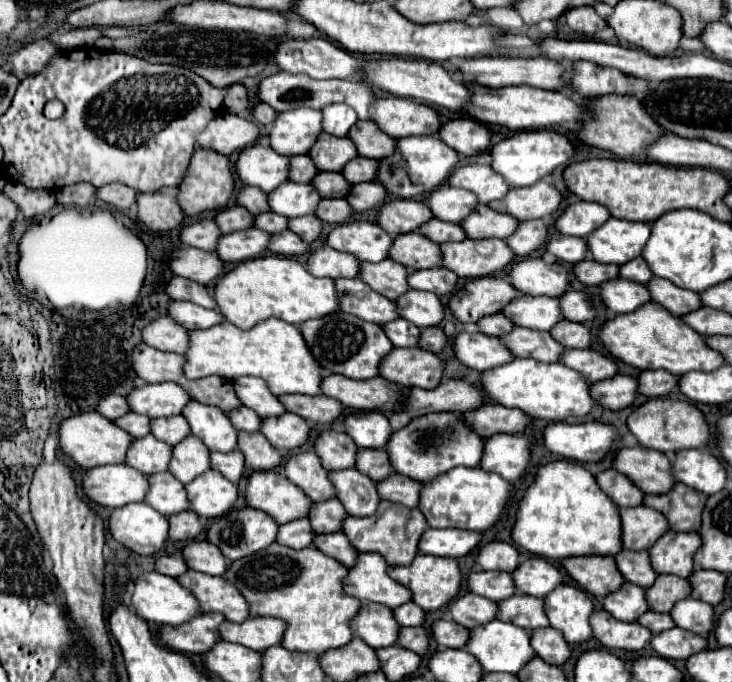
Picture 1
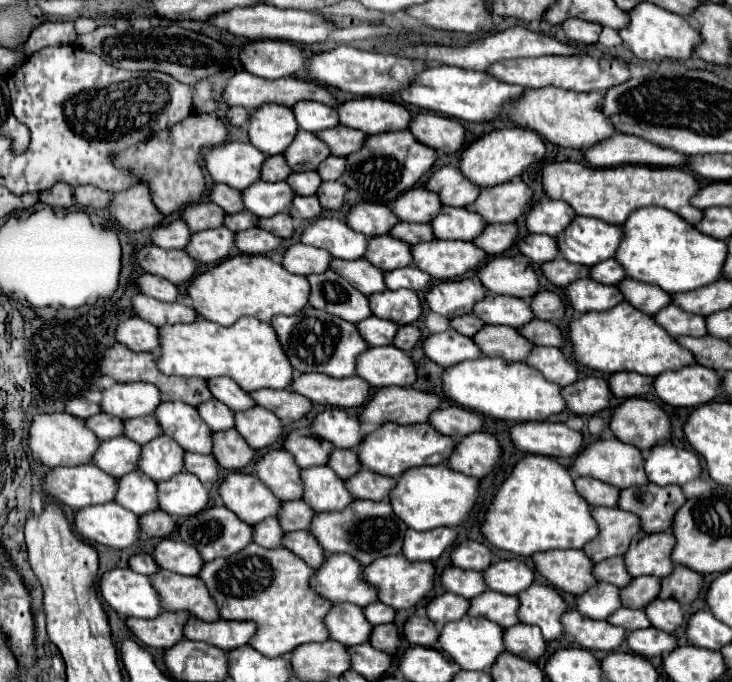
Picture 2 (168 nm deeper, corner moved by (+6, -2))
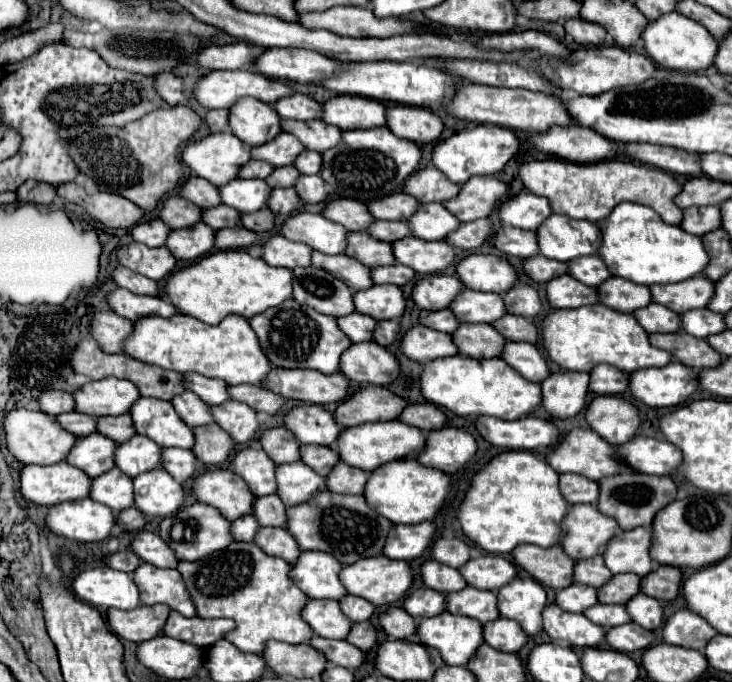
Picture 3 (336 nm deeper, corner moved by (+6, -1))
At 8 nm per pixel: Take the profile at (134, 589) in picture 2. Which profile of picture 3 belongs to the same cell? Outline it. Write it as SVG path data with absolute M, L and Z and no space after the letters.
M111 567L87 569L73 579L71 587L79 599L89 601L93 607L131 611L141 605L139 587L133 583L133 577Z

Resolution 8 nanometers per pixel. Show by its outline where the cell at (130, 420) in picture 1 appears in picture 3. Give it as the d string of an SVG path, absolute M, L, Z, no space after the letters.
M71 411L65 415L57 415L57 421L71 431L77 437L85 437L97 431L97 417L87 415L87 413L79 413L79 411Z

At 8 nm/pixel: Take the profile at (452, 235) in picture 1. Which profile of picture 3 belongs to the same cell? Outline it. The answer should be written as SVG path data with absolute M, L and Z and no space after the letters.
M375 221L373 227L369 227L369 233L375 237L375 239L381 239L381 241L389 241L389 243L395 243L403 237L411 237L411 229L405 221Z

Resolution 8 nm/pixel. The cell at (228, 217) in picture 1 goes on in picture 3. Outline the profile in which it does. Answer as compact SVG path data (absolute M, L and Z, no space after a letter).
M169 197L159 217L173 229L185 229L203 219L203 209L183 197Z

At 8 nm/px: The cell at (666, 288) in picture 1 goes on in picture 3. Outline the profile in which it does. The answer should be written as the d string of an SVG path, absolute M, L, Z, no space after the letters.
M611 277L599 285L599 291L603 305L611 309L619 309L623 313L635 313L637 309L643 309L651 303L649 287L629 283L627 279Z

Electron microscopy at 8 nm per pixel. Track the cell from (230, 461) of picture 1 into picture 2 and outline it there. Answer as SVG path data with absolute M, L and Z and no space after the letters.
M185 452L185 470L189 474L195 474L201 482L215 482L219 466L211 454Z

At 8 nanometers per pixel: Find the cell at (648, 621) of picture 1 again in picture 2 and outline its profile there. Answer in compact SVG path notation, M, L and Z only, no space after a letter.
M619 608L617 612L613 612L613 616L609 616L607 622L609 624L615 624L615 626L621 626L627 632L639 630L639 628L649 628L651 626L643 610L631 610L631 608Z

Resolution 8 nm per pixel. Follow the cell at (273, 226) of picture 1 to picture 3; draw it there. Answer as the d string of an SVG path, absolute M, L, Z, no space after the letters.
M211 207L211 209L205 209L205 215L203 215L203 221L213 227L213 229L221 229L221 227L237 227L241 225L241 213L235 211L233 207Z

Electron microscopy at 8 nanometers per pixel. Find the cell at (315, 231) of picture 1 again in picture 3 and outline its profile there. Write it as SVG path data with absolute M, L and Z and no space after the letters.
M271 209L247 213L247 215L241 215L241 225L245 225L245 229L249 229L249 231L265 233L275 227L275 215L271 213Z

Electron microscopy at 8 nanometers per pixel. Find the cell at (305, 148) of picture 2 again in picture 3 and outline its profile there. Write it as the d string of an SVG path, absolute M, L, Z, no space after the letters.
M281 133L281 135L277 135L277 139L265 143L263 147L255 147L253 159L269 161L275 167L285 167L285 165L293 165L297 155L303 151L305 151L305 147L301 145L301 141L295 135Z

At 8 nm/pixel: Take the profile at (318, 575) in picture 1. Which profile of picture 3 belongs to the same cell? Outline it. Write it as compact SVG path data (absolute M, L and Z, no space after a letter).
M233 541L225 551L215 551L207 559L193 563L181 561L177 569L193 595L197 617L229 617L237 623L233 633L225 637L237 649L263 653L265 643L271 639L285 643L309 643L313 637L313 629L301 617L309 597L289 579L291 565L281 557L267 555L255 543Z

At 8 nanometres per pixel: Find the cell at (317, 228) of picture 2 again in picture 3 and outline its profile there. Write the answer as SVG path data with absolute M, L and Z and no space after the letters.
M301 211L291 215L283 223L281 235L285 235L291 241L307 243L315 251L321 251L327 255L339 255L339 253L345 253L349 231L345 231L345 227L341 227L339 223L325 219L323 215Z

